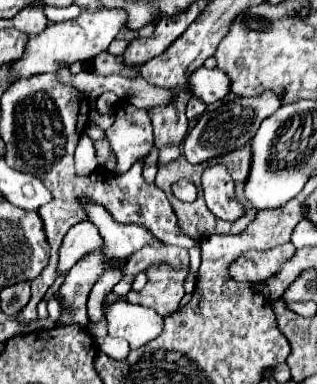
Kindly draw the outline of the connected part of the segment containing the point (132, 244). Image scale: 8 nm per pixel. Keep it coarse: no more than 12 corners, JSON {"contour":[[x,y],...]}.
{"contour":[[97,202],[81,204],[103,238],[105,262],[145,244],[163,246],[137,224],[119,224]]}

